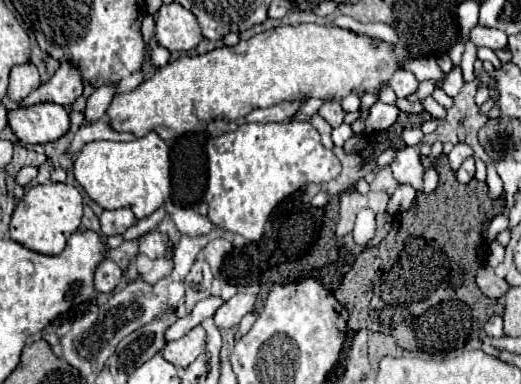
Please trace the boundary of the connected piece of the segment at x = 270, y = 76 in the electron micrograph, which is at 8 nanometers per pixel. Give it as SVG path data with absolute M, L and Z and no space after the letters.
M298 24L298 26L280 26L266 30L250 40L240 40L236 46L216 48L202 56L182 56L154 72L152 78L144 80L136 90L122 94L112 100L108 108L112 128L120 132L132 132L136 136L146 136L148 132L158 132L160 138L172 140L188 132L204 132L212 120L240 120L254 108L268 108L280 102L298 102L304 98L336 100L340 102L350 92L364 96L366 92L380 94L380 88L386 86L394 72L402 66L400 62L408 58L404 46L394 46L370 36L362 36L338 26L320 26L320 24Z

